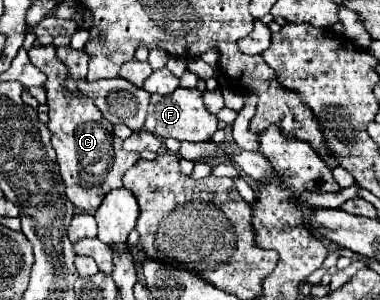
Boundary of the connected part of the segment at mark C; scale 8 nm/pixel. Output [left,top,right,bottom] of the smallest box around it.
[28,47,140,211]

